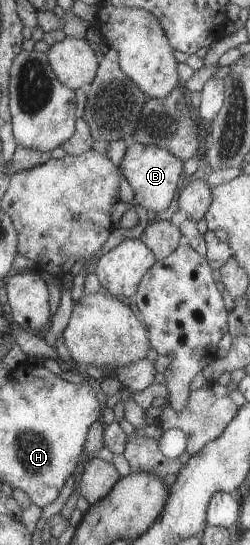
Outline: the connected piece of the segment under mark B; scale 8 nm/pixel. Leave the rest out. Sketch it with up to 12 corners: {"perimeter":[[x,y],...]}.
{"perimeter":[[133,142],[119,168],[133,203],[165,211],[177,195],[181,159]]}

